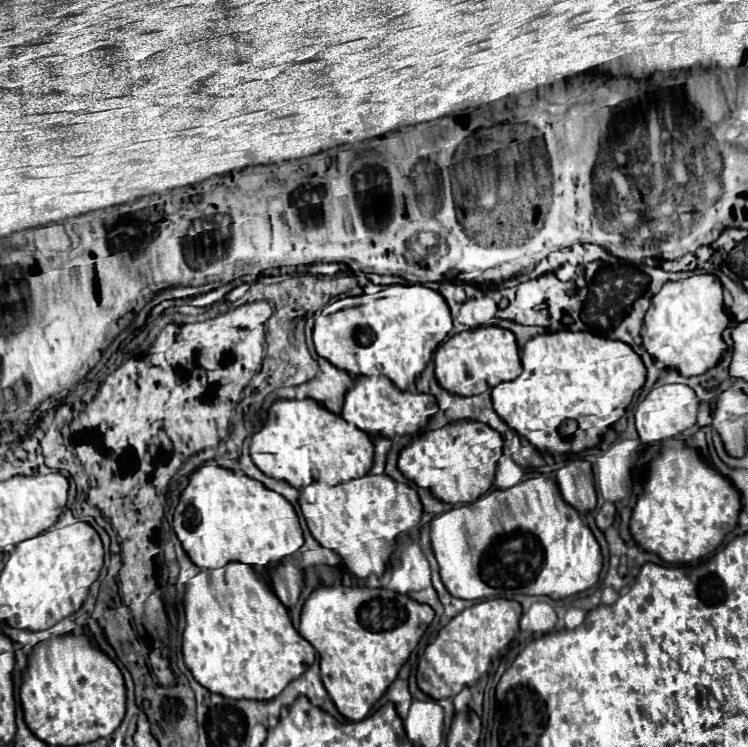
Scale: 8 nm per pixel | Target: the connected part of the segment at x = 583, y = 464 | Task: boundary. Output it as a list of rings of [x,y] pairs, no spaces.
[[[573,460],[555,472],[563,498],[579,512],[589,512],[597,504],[593,470],[587,460]]]

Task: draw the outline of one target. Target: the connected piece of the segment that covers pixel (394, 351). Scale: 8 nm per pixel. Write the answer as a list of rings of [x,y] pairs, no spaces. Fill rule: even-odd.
[[[393,284],[385,286],[377,294],[363,294],[363,296],[351,296],[335,300],[333,304],[327,304],[317,316],[313,326],[313,342],[315,350],[321,358],[327,358],[333,366],[349,372],[349,374],[365,374],[371,376],[373,372],[381,372],[383,376],[391,378],[393,384],[401,390],[409,390],[415,382],[415,378],[425,370],[427,362],[433,358],[435,348],[445,340],[445,336],[451,332],[453,320],[449,306],[445,304],[445,298],[423,284]]]

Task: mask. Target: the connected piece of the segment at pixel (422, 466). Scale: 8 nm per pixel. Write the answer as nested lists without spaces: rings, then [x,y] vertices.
[[[457,420],[457,422],[449,422],[439,430],[431,430],[419,435],[407,448],[403,448],[399,454],[399,470],[417,486],[429,488],[433,496],[437,496],[439,500],[449,504],[467,504],[487,494],[487,490],[491,488],[497,460],[501,458],[501,450],[503,450],[503,438],[497,430],[475,420]]]

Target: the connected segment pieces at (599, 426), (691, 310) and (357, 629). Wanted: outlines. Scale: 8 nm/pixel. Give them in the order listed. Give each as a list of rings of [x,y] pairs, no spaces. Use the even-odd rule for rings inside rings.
[[[561,330],[539,334],[523,346],[521,362],[523,372],[519,378],[501,382],[491,390],[493,406],[509,428],[525,436],[537,450],[547,450],[551,454],[577,454],[585,448],[597,446],[605,430],[625,414],[633,394],[645,384],[645,364],[631,346],[591,332]]]
[[[697,274],[679,282],[665,282],[661,292],[653,296],[641,330],[645,350],[667,368],[679,370],[683,376],[699,376],[713,368],[727,344],[721,332],[729,326],[723,306],[723,286],[713,274]]]
[[[321,586],[313,590],[301,610],[299,634],[313,644],[319,652],[321,680],[327,688],[337,710],[349,720],[363,720],[373,704],[383,696],[389,684],[397,678],[399,668],[407,662],[411,650],[417,646],[427,626],[433,620],[433,608],[405,594],[397,594],[387,588],[347,588],[347,586]]]

